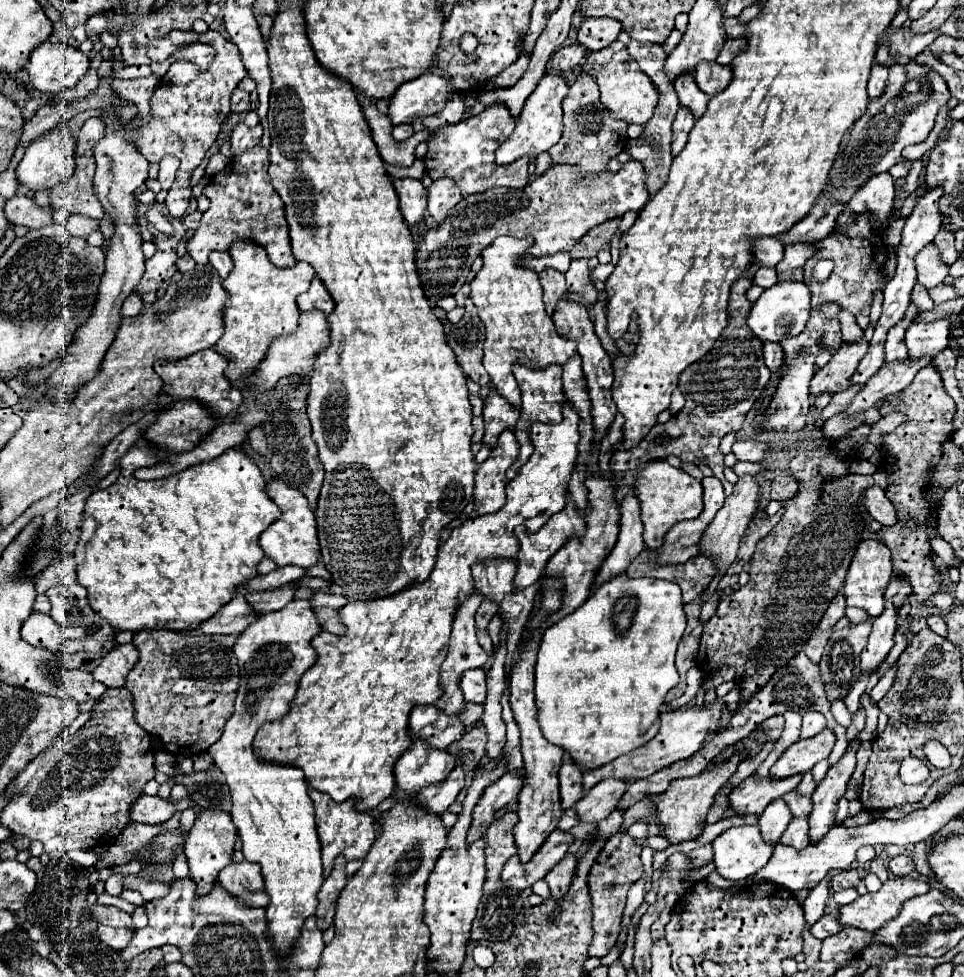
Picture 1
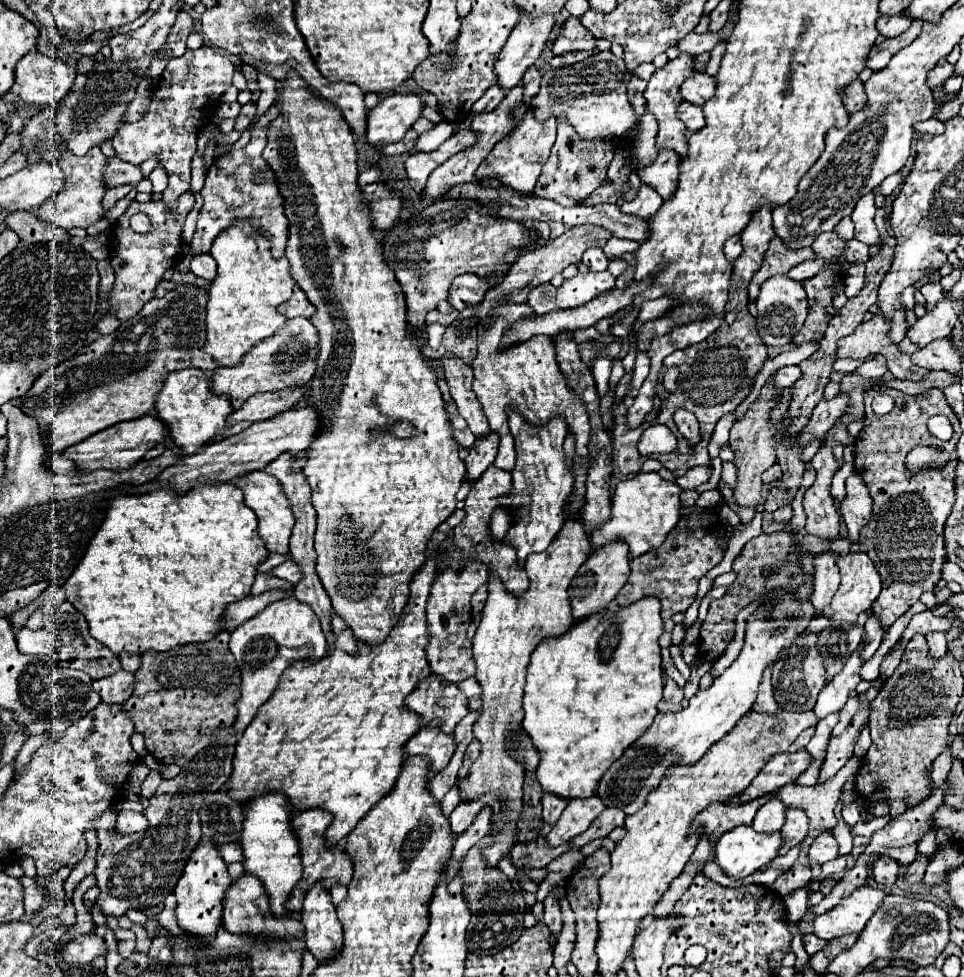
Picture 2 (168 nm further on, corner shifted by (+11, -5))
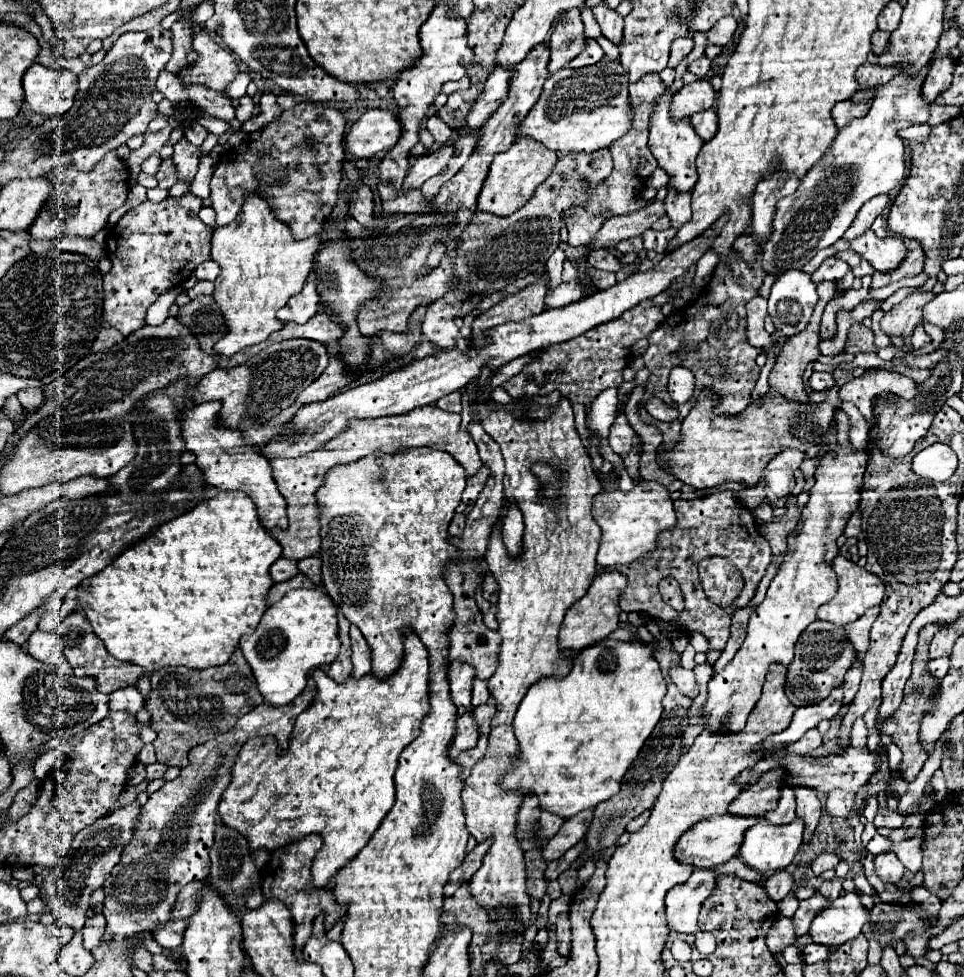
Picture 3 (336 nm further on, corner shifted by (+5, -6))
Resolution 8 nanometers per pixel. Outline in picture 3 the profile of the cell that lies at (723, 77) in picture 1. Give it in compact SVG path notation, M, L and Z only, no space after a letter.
M697 79L689 85L683 85L681 91L673 95L671 113L675 117L687 117L697 111L705 111L715 103L715 89L707 79Z

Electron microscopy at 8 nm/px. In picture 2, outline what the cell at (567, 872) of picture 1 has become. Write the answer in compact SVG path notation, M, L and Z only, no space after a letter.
M549 894L543 904L545 904L545 918L543 918L543 922L549 926L551 934L559 934L559 932L561 932L561 926L563 926L559 902L555 902L553 894Z

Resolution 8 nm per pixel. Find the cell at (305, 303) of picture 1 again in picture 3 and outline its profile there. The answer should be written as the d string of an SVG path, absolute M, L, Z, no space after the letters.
M309 279L299 295L293 295L285 307L279 309L279 321L283 323L307 323L319 311L319 297L315 283Z

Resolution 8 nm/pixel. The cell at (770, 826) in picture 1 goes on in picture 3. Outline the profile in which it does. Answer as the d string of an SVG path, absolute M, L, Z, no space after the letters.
M785 787L781 791L781 799L777 803L775 811L767 811L763 817L767 823L771 825L787 825L791 821L795 821L795 795L793 795L793 787Z

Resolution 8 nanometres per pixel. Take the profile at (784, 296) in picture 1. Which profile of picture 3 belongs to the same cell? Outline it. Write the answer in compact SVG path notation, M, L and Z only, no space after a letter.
M791 269L779 275L769 295L769 315L777 337L789 339L807 327L813 307L817 303L817 289L811 275Z

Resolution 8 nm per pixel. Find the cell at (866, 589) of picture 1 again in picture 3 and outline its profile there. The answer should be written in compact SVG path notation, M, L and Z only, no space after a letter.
M837 555L837 557L831 561L831 565L833 565L833 569L835 569L835 573L837 573L839 591L837 591L837 595L835 595L829 603L825 603L823 607L819 607L817 617L819 617L821 621L831 621L833 625L839 625L839 627L841 627L841 625L847 625L847 623L857 621L867 609L877 607L877 605L883 603L885 587L883 587L883 581L881 581L877 575L869 573L865 567L861 567L861 565L845 559L845 557L841 557L841 555Z

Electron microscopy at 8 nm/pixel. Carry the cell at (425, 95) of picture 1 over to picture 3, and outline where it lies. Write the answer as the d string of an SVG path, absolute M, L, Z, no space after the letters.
M369 109L351 127L347 135L347 151L355 159L375 157L389 151L401 139L403 125L389 109Z

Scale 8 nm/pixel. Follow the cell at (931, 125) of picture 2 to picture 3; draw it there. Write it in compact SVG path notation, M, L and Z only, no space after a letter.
M919 123L919 125L911 125L907 129L903 129L903 139L907 141L927 141L929 139L929 133L931 133L931 127L927 123Z

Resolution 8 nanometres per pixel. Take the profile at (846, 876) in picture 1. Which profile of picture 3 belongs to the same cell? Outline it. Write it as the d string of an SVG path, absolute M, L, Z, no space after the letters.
M831 879L831 881L823 881L819 885L819 893L825 895L827 899L837 899L841 895L841 879Z

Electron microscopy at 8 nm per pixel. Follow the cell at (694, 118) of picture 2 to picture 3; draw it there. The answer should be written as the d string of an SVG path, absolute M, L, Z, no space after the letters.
M707 109L707 111L699 111L699 113L691 115L691 125L695 127L697 135L703 141L709 141L717 133L717 113L715 113L715 109Z

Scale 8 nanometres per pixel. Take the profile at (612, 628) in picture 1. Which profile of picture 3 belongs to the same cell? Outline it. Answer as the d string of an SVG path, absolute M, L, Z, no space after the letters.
M607 637L591 647L581 649L573 661L569 675L543 677L535 681L519 703L513 729L521 745L521 755L503 779L503 787L507 791L523 789L523 793L537 793L541 807L561 815L563 819L569 819L583 809L591 809L597 803L607 801L619 793L621 777L637 757L645 739L655 729L663 713L661 699L665 693L667 683L663 679L659 663L653 657L653 647L645 641L617 641Z

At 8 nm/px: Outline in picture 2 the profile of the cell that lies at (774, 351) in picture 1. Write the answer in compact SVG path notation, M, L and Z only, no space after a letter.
M783 366L775 372L775 384L789 388L801 378L801 368L799 366Z

